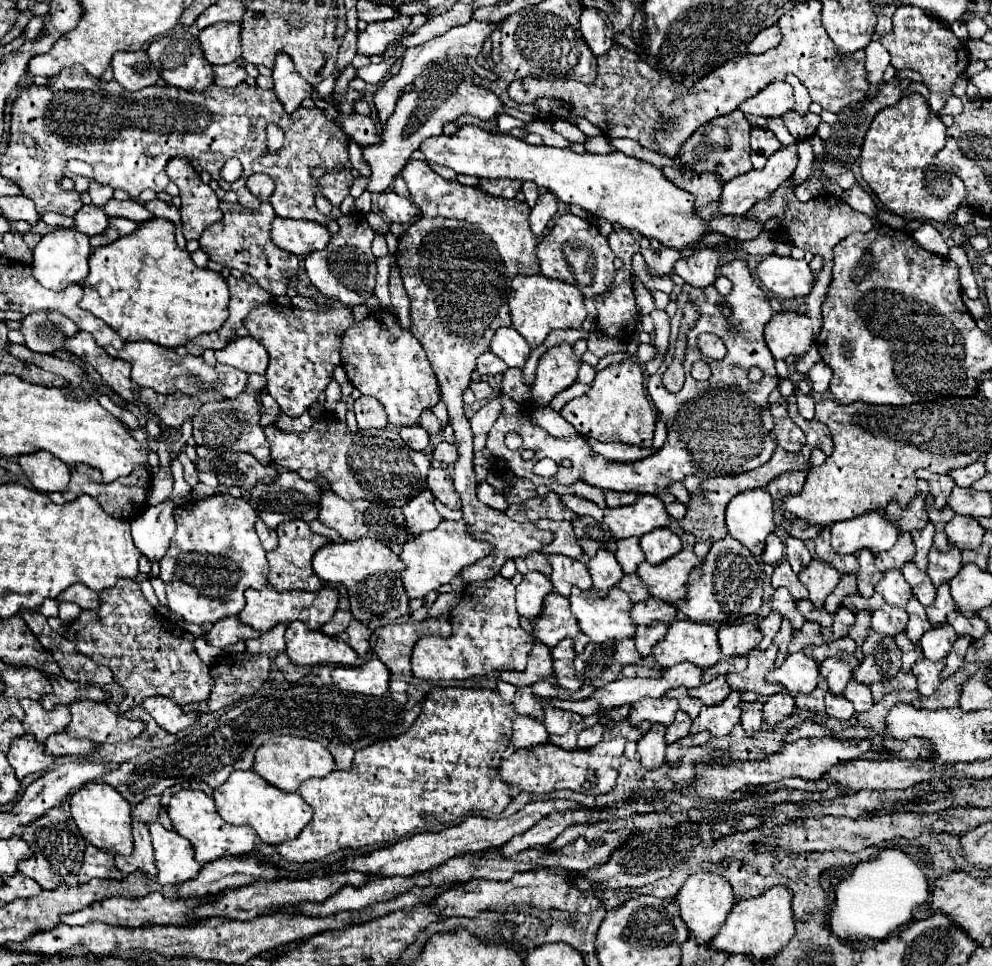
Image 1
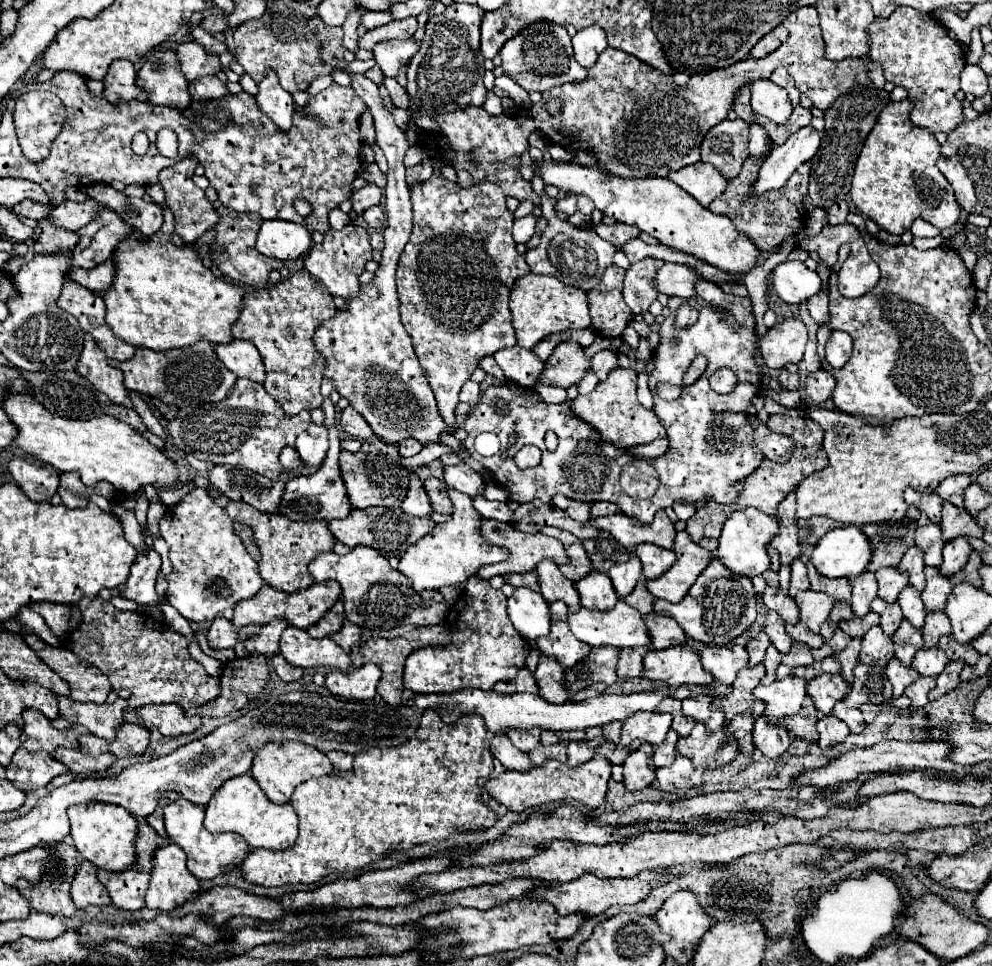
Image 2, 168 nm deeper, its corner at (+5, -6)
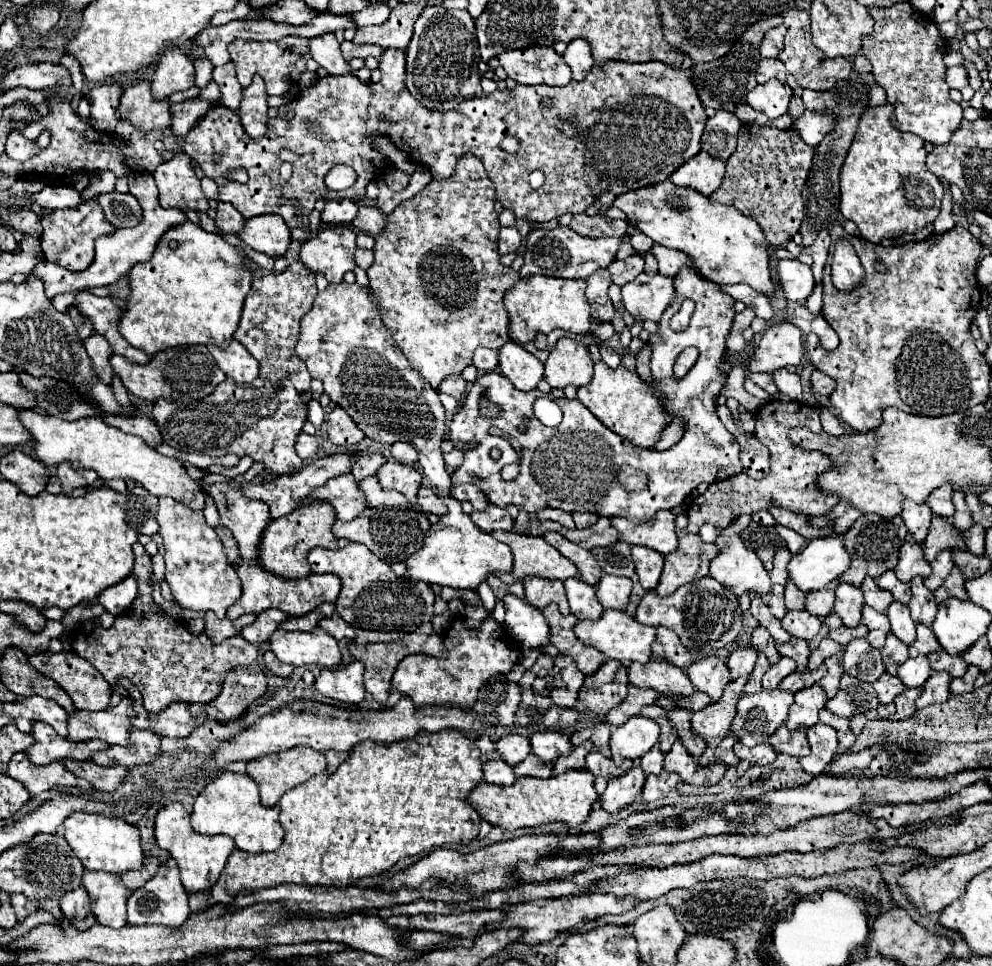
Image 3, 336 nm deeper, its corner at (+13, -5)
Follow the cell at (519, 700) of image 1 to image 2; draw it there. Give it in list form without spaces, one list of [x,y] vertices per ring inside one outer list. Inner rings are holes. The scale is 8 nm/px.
[[[533,727],[533,729],[521,729],[519,735],[509,735],[509,739],[511,739],[519,749],[531,751],[533,747],[539,745],[539,735],[541,735],[541,729],[539,729],[539,727]]]

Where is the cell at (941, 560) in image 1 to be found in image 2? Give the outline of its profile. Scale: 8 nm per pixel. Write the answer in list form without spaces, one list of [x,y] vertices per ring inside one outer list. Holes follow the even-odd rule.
[[[925,567],[925,575],[927,575],[927,585],[921,593],[925,609],[927,611],[945,609],[945,599],[949,595],[949,591],[953,589],[949,577],[941,575],[937,567]]]

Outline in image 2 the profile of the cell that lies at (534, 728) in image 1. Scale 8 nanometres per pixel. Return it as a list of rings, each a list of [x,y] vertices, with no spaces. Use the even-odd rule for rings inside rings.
[[[497,735],[491,739],[491,753],[503,763],[505,769],[517,771],[517,769],[531,769],[533,763],[529,759],[529,753],[519,751],[507,735]]]

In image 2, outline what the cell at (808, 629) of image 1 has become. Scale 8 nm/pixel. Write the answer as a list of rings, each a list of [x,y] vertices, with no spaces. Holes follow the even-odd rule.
[[[797,641],[797,643],[793,643],[791,651],[789,651],[787,655],[783,655],[783,661],[781,661],[779,669],[777,669],[777,679],[781,679],[781,677],[785,677],[787,673],[791,673],[793,667],[797,667],[797,665],[809,665],[809,663],[813,663],[813,661],[815,661],[815,659],[813,659],[809,647],[807,647],[805,643],[799,643],[799,641]]]

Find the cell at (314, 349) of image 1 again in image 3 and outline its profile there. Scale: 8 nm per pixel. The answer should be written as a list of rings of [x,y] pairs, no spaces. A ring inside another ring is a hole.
[[[301,262],[289,264],[285,272],[269,272],[265,276],[255,278],[243,306],[239,328],[233,336],[257,358],[263,380],[271,380],[273,384],[283,380],[293,382],[305,402],[311,400],[311,376],[307,372],[305,362],[297,358],[293,346],[299,338],[299,320],[305,312],[309,312],[309,306],[313,306],[315,294],[315,274]]]

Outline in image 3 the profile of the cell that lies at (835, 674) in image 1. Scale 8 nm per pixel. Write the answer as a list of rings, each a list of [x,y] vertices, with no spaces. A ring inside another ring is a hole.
[[[819,684],[799,690],[795,694],[795,702],[793,702],[793,706],[789,710],[789,718],[785,722],[789,732],[817,724],[817,712],[825,706],[825,702],[827,702],[827,696]]]

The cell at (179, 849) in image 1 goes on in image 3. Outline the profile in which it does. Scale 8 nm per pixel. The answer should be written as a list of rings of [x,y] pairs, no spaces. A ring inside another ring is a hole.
[[[167,860],[157,872],[153,880],[149,880],[141,890],[135,890],[127,900],[127,924],[139,926],[139,924],[163,924],[177,928],[189,918],[189,906],[187,906],[187,892],[179,880],[179,870],[173,860]]]

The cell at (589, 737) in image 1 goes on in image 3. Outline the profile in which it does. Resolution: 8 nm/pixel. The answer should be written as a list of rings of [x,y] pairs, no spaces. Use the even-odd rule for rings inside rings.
[[[577,746],[571,754],[557,758],[553,764],[553,774],[561,774],[567,770],[585,770],[585,756],[589,754],[587,746]]]

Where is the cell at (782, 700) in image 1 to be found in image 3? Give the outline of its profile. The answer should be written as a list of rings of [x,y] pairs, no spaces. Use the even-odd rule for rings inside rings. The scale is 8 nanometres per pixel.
[[[735,742],[735,756],[741,758],[741,760],[747,760],[749,764],[771,764],[775,758],[777,758],[777,752],[771,750],[769,744],[761,744],[761,746],[755,746],[755,748],[747,748],[747,746],[741,746],[739,742]]]

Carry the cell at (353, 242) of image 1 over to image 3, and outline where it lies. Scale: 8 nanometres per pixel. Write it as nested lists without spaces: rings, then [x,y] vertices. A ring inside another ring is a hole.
[[[347,226],[325,228],[301,246],[301,262],[313,272],[321,272],[329,282],[341,282],[343,274],[355,268],[355,250],[357,250],[355,232],[351,228]]]

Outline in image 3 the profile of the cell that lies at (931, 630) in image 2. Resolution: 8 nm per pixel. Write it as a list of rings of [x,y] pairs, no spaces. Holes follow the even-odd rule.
[[[917,624],[917,638],[915,638],[915,642],[909,646],[909,656],[911,656],[911,658],[917,658],[917,656],[921,656],[921,654],[937,652],[939,648],[941,648],[941,646],[939,646],[935,634],[931,632],[931,628]]]

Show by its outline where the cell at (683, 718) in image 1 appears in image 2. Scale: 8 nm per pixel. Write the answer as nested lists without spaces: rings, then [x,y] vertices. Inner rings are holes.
[[[671,729],[671,731],[667,733],[665,741],[655,747],[655,765],[657,765],[657,767],[665,767],[665,765],[671,765],[671,763],[673,763],[677,739],[679,739],[679,733],[675,733],[675,729]]]

